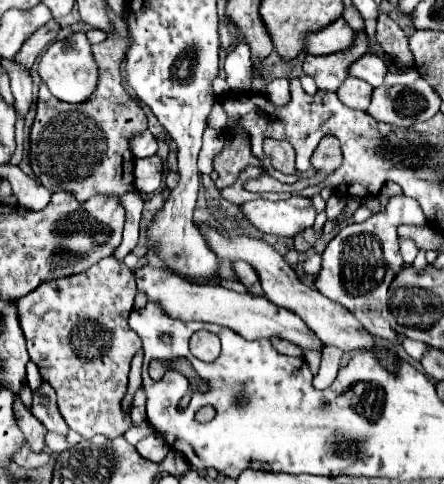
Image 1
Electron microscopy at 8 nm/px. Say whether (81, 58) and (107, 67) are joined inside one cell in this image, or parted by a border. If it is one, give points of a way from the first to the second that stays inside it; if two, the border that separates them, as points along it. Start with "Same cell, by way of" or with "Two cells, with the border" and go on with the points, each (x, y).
Two cells, with the border (42, 83), (46, 83), (50, 92), (58, 100), (67, 103), (82, 103), (84, 100), (89, 100), (98, 83), (97, 64), (92, 56), (91, 45)

